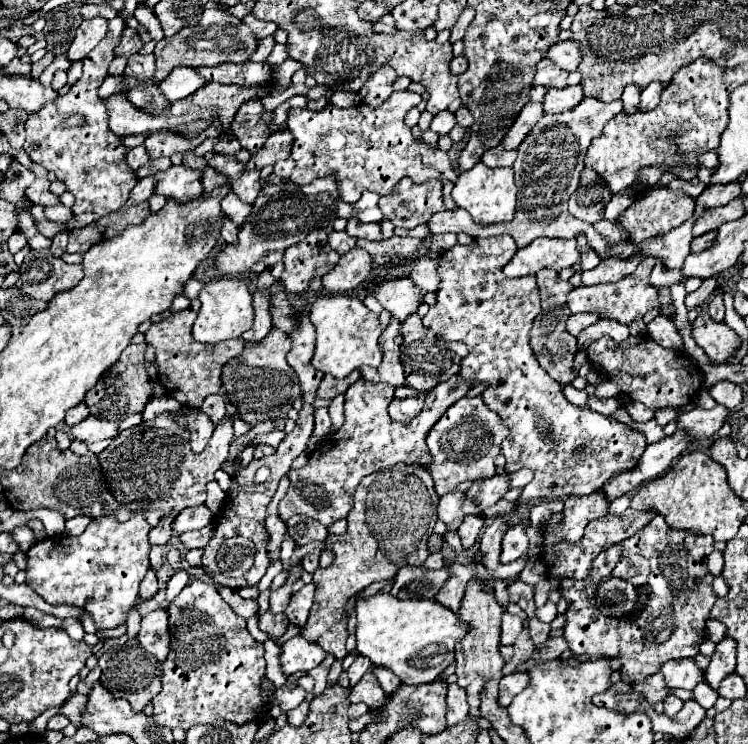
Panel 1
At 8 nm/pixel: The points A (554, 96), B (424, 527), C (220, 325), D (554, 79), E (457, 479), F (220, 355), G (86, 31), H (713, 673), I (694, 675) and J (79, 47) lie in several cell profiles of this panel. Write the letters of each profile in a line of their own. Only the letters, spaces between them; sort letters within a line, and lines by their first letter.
A
B
C
D
E
F
G J
H
I

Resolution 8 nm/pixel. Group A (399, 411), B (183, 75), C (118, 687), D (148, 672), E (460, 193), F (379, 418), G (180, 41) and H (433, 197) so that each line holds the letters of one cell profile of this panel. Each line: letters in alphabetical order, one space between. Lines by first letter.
A
B
C D
E
F
G
H

